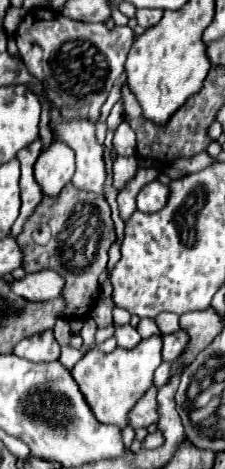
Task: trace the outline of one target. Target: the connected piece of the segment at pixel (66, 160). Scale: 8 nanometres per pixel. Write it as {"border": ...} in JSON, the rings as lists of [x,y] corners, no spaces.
{"border":[[[54,140],[42,150],[34,166],[36,182],[46,196],[58,196],[74,174],[74,154],[66,142]]]}

